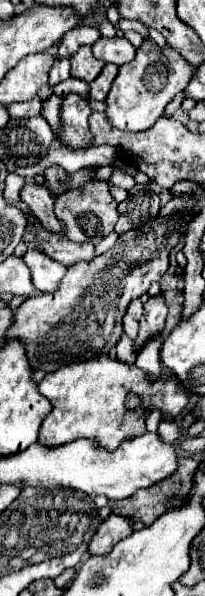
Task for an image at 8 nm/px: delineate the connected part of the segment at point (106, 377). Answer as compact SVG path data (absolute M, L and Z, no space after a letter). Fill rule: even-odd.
M110 357L90 359L86 363L72 363L60 367L56 373L48 373L38 391L52 403L52 411L40 427L38 443L44 447L60 447L76 439L92 439L98 447L114 451L126 437L136 437L146 431L142 409L128 411L124 407L126 395L138 393L146 403L152 403L166 415L178 415L188 403L188 393L174 381L148 381L136 365L128 365Z

